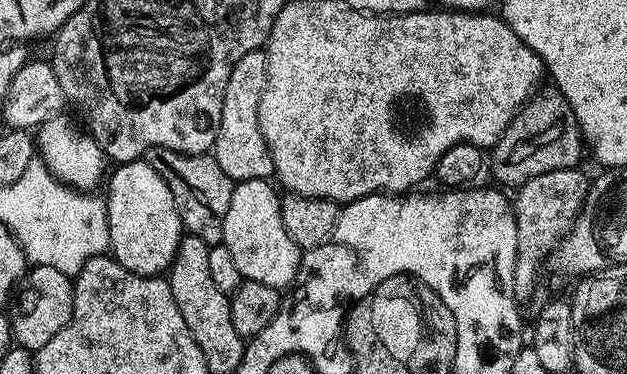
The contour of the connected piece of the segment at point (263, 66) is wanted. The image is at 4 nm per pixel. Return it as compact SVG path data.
M264 49L247 52L247 56L243 56L235 68L231 68L231 80L227 80L227 92L223 92L223 116L219 120L219 132L211 156L234 183L274 177L273 157L259 128L259 100L266 84L267 60Z

